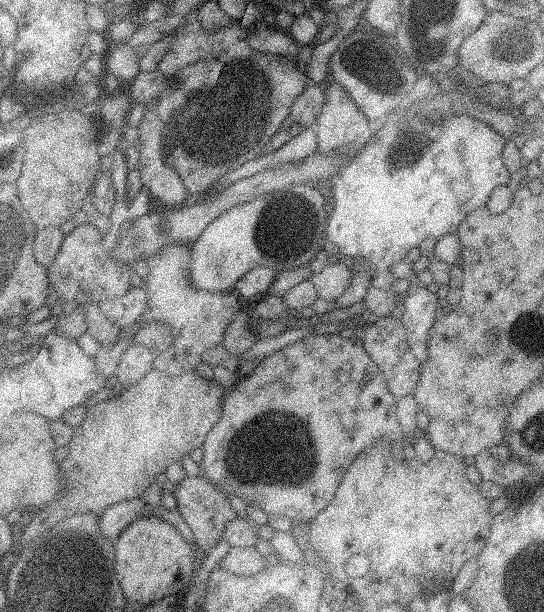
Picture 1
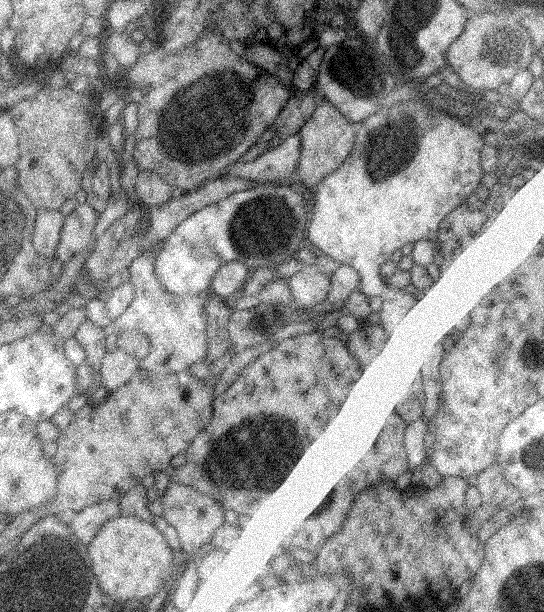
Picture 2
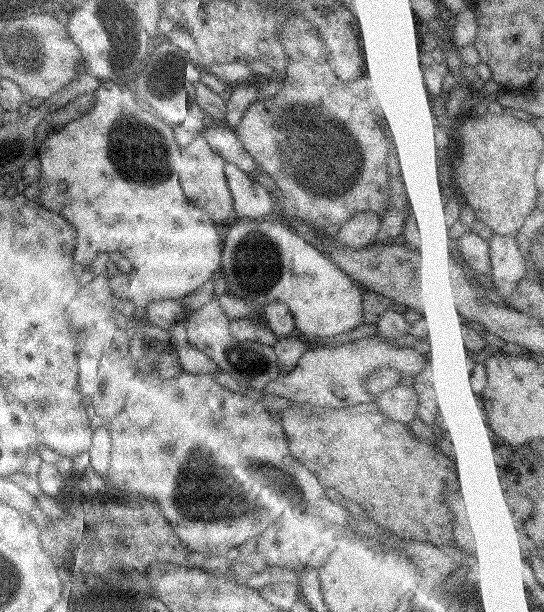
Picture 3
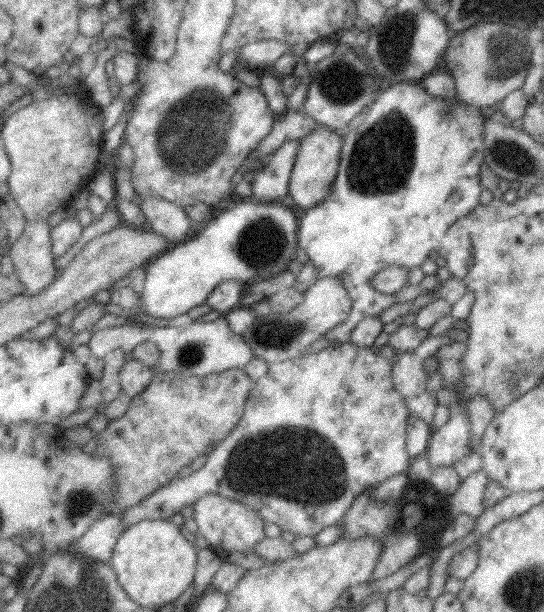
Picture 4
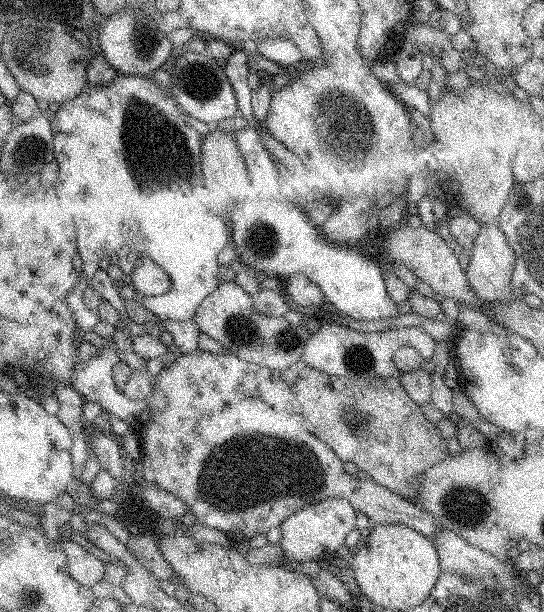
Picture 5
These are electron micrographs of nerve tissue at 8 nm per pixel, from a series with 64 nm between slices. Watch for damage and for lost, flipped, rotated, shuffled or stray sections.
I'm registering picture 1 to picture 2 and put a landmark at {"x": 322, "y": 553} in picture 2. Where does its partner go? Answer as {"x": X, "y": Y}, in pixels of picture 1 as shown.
{"x": 315, "y": 527}

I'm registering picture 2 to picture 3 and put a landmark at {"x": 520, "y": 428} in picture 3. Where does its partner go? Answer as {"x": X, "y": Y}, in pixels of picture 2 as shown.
{"x": 31, "y": 402}

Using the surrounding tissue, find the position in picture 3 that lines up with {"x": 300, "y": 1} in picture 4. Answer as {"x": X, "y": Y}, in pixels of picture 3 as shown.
{"x": 204, "y": 24}

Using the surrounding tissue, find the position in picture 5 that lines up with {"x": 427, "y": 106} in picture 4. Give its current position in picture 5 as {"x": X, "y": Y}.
{"x": 110, "y": 101}

